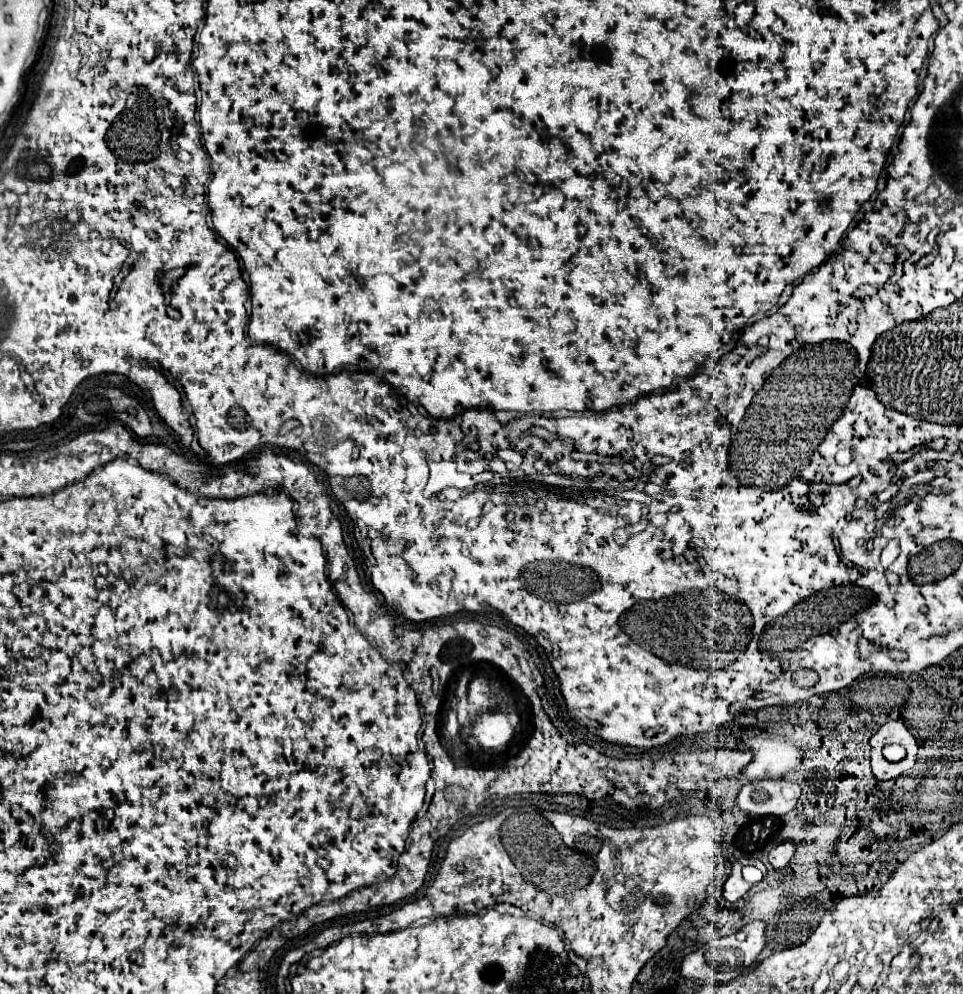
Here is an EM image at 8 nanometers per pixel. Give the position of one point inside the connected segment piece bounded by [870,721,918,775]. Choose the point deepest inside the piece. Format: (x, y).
(894, 732)

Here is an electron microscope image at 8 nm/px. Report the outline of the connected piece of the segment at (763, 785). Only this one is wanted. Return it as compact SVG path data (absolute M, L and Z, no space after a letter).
M762 779L744 785L736 797L742 811L752 815L782 817L794 809L800 797L800 787L784 779Z

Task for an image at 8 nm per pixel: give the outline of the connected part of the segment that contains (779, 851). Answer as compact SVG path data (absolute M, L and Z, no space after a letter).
M786 841L786 843L780 843L778 847L774 847L770 851L768 859L770 859L770 863L772 863L774 869L782 869L782 867L786 867L790 863L792 855L794 855L794 845L790 841Z

